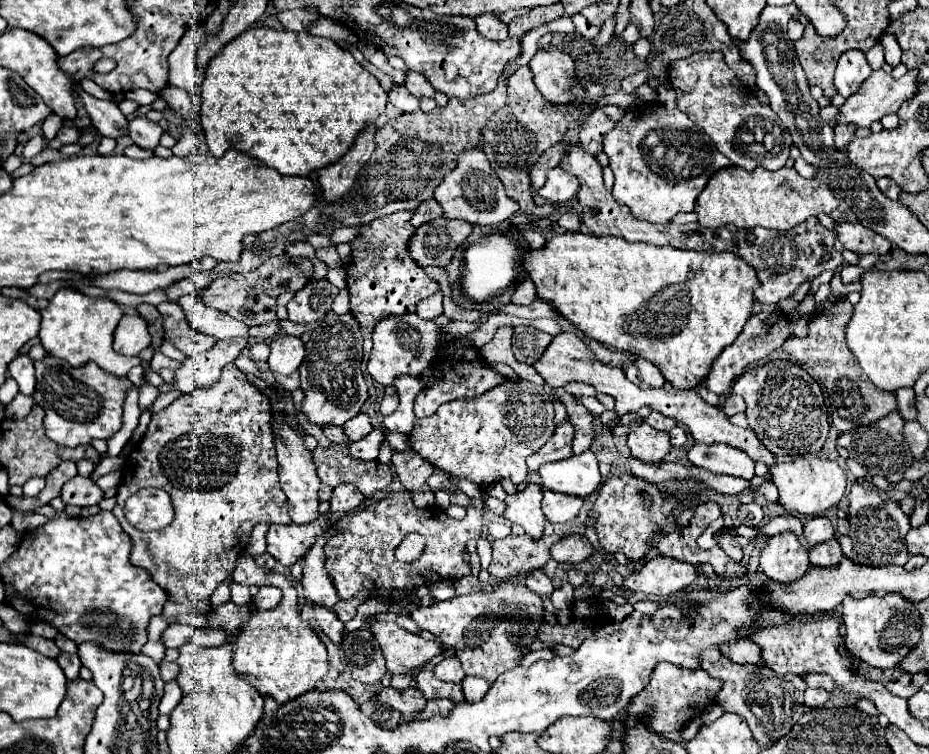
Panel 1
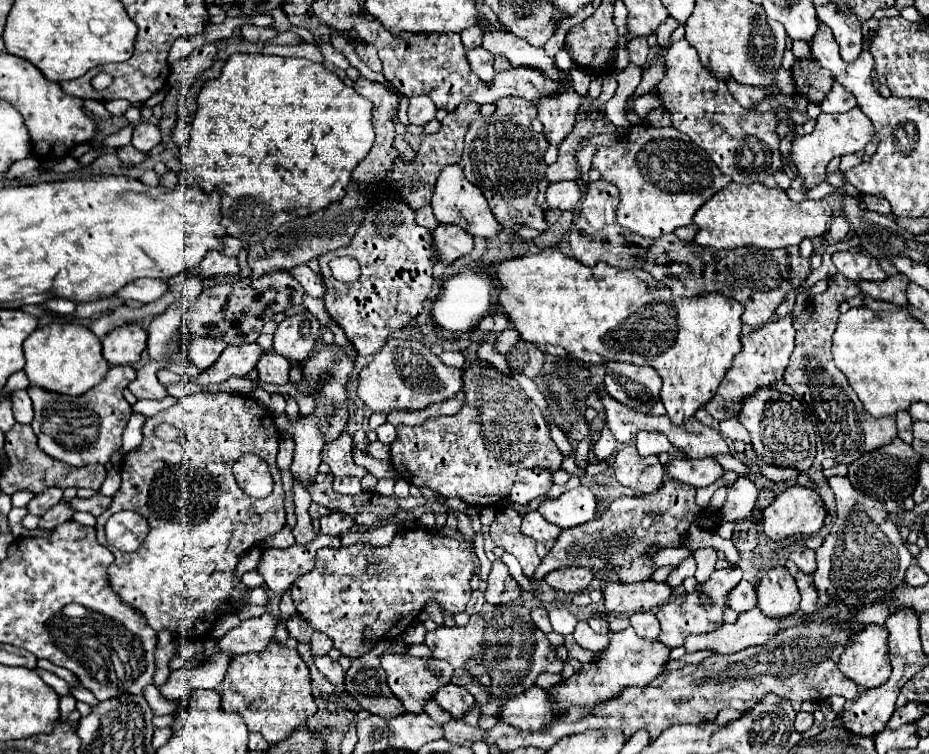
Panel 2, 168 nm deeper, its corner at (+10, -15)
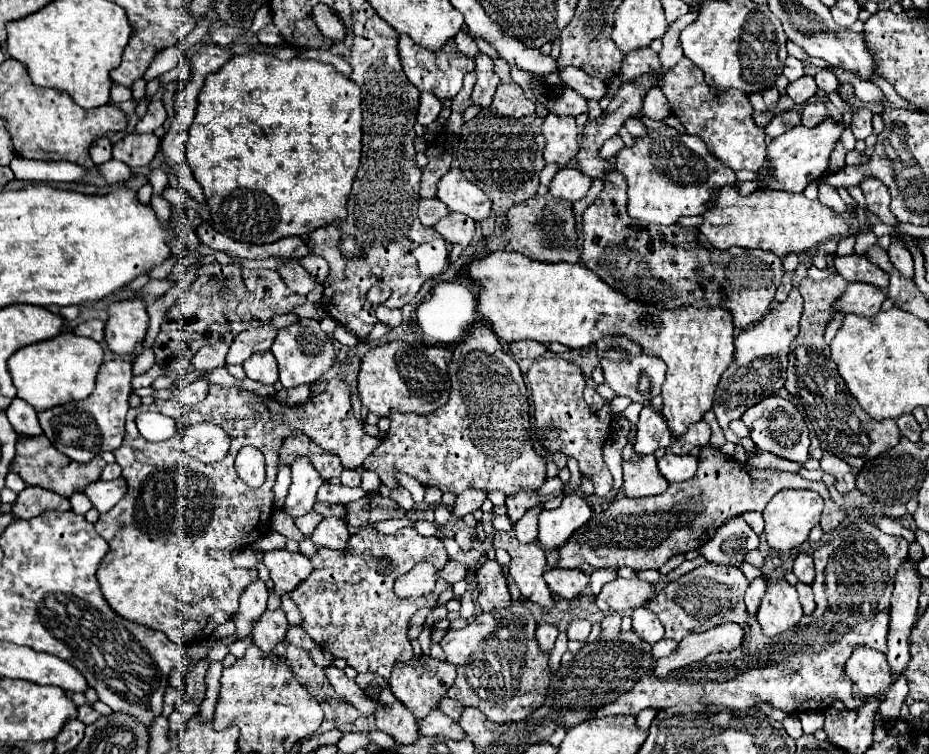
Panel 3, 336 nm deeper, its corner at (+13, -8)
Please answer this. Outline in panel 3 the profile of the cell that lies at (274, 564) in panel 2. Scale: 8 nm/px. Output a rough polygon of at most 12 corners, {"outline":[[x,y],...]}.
{"outline":[[266,551],[274,591],[292,593],[312,573],[302,553]]}

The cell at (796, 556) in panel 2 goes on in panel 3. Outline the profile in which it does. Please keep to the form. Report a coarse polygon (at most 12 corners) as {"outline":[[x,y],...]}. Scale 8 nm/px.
{"outline":[[798,553],[792,573],[800,583],[812,585],[814,561]]}

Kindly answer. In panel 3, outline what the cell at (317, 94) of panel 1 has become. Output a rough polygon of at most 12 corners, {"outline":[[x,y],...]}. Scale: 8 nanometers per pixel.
{"outline":[[236,55],[186,161],[250,245],[346,217],[360,87]]}

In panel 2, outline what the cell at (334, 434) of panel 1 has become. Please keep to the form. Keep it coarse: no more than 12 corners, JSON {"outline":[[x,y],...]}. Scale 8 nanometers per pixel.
{"outline":[[347,432],[323,448],[333,476],[367,476],[353,464],[353,440]]}

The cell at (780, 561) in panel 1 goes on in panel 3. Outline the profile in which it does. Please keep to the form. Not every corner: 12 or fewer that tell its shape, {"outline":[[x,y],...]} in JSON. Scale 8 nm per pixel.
{"outline":[[768,579],[756,619],[764,635],[794,629],[804,613],[788,581]]}

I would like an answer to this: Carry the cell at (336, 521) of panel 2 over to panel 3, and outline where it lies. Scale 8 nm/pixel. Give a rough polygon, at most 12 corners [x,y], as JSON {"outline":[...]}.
{"outline":[[326,517],[312,533],[312,543],[334,551],[348,545],[348,527]]}

